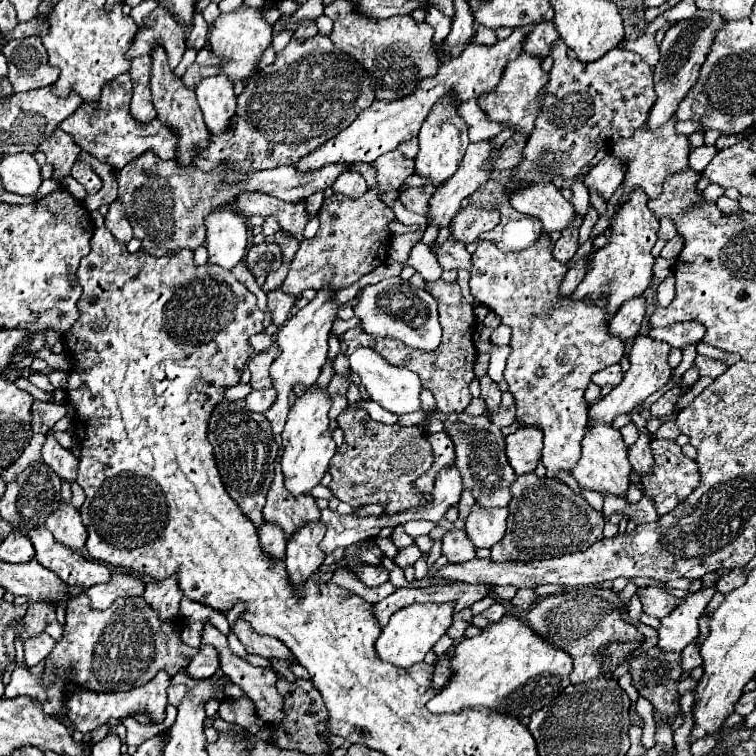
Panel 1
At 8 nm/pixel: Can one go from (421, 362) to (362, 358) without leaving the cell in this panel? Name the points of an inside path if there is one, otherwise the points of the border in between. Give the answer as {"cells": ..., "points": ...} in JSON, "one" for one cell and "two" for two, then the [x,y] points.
{"cells":"two","points":[[349,356],[359,347],[373,349],[373,351],[380,353],[391,365],[410,369],[417,373],[421,379],[422,388]]}

